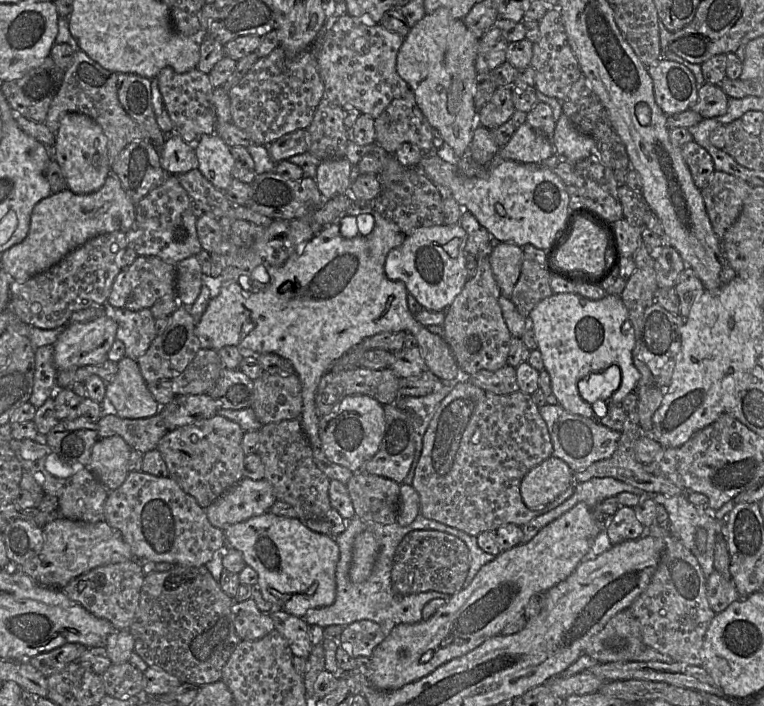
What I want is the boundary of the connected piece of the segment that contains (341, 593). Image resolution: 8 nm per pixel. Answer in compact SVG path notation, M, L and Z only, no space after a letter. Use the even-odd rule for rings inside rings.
M421 513L407 526L401 526L397 522L393 524L381 524L377 522L366 522L359 517L349 520L346 530L339 536L333 536L339 545L340 558L336 569L336 598L331 606L314 608L307 611L304 620L309 625L327 628L333 625L347 626L361 620L368 620L380 625L385 637L388 637L394 627L400 624L415 624L423 621L422 610L433 597L432 591L410 594L399 597L393 591L391 574L393 569L394 556L397 547L403 538L415 530L435 530L445 532L461 539L468 547L470 553L470 568L465 580L465 587L473 580L480 568L492 561L495 556L483 551L477 543L477 538L456 528L447 526L435 520L425 518ZM365 530L370 530L375 535L380 545L379 555L375 562L370 577L362 583L354 583L349 576L349 569L352 561L353 545L355 538Z

